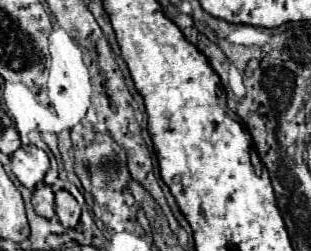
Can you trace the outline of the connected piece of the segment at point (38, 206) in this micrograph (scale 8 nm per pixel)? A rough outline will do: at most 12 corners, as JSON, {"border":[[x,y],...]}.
{"border":[[49,185],[33,191],[33,209],[45,219],[55,217]]}

